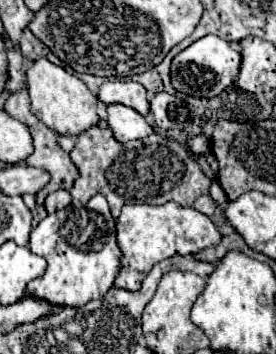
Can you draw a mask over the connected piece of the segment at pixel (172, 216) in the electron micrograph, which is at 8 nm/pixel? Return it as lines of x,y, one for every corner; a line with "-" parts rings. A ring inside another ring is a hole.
170,201
164,205
124,205
120,217
116,219
116,239
122,257
114,285
138,291
142,279
158,261
174,255
194,255
206,247
218,245
222,235
210,217
202,215
194,207
180,207

